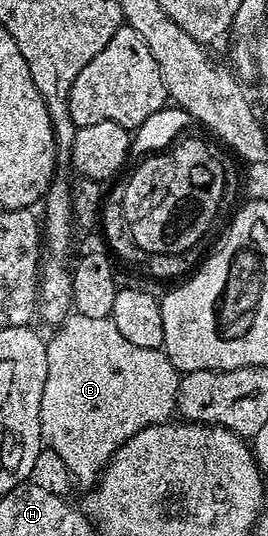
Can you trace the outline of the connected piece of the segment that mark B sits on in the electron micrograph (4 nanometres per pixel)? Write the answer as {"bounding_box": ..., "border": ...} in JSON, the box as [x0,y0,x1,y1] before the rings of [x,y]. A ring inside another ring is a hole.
{"bounding_box":[40,312,180,486],"border":[[[71,312],[66,319],[53,331],[54,334],[48,338],[46,342],[46,355],[48,356],[48,376],[44,380],[44,396],[40,400],[40,428],[42,429],[42,441],[52,452],[56,452],[56,456],[60,456],[60,460],[66,466],[67,471],[78,482],[90,486],[94,481],[99,481],[100,475],[110,464],[110,459],[114,457],[125,442],[132,436],[136,436],[136,432],[140,432],[149,426],[155,426],[158,422],[167,421],[175,413],[176,403],[178,400],[178,380],[180,372],[168,360],[166,351],[153,350],[152,348],[136,348],[136,344],[128,344],[128,340],[124,340],[124,336],[120,336],[120,332],[116,332],[116,324],[111,322],[109,318],[93,318],[92,316],[84,316],[77,312]]]}

